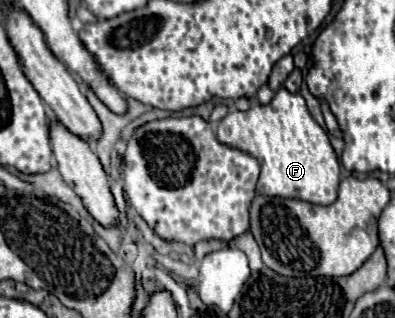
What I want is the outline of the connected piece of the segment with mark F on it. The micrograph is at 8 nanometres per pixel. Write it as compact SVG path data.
M280 87L268 105L252 105L248 111L228 113L220 121L216 135L218 135L220 143L252 155L260 163L262 175L260 175L258 187L256 187L256 191L260 195L290 197L290 199L300 199L300 201L314 203L314 205L332 205L336 201L338 181L340 181L340 163L330 145L326 131L310 117L304 97L300 93L290 93L288 89Z

